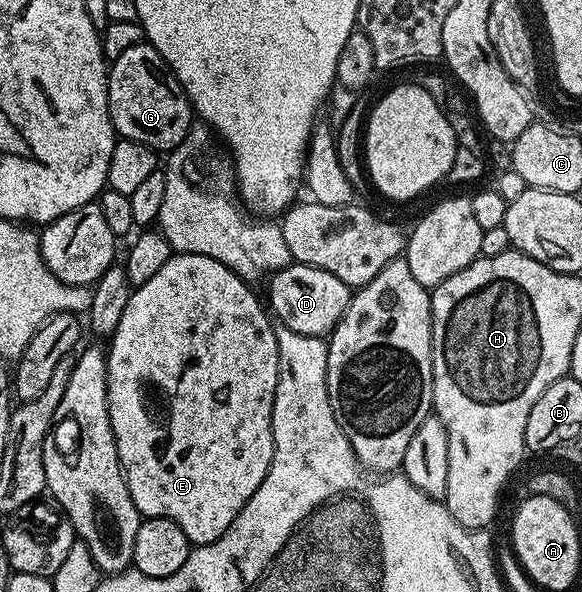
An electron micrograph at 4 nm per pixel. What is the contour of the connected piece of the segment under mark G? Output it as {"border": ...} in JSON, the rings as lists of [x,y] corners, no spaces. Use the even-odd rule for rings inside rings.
{"border":[[[147,41],[140,42],[110,63],[108,68],[108,108],[112,124],[117,136],[130,141],[138,141],[142,145],[151,147],[157,153],[171,152],[183,139],[189,138],[194,120],[192,102],[188,100],[188,94],[182,89],[182,85],[174,77],[174,73],[166,65],[166,61]]]}

